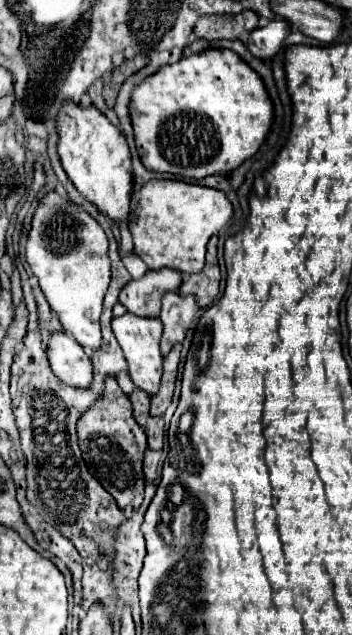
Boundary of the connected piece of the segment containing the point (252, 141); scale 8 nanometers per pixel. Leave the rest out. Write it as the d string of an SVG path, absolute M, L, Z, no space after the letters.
M206 49L160 67L132 89L128 107L144 167L192 179L228 175L252 157L274 115L260 75L230 49Z

